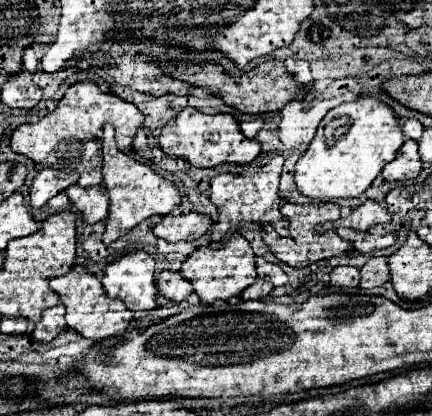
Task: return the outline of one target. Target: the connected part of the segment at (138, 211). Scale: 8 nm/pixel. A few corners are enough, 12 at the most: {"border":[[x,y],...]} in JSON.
{"border":[[103,126],[103,184],[111,208],[103,244],[151,216],[179,190],[115,146]]}

